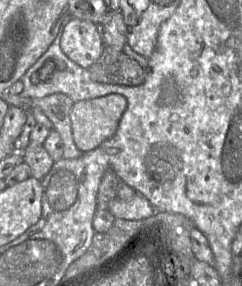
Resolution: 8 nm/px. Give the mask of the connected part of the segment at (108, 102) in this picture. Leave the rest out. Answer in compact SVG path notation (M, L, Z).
M119 94L75 102L70 120L76 147L85 153L111 138L126 107L126 98Z

